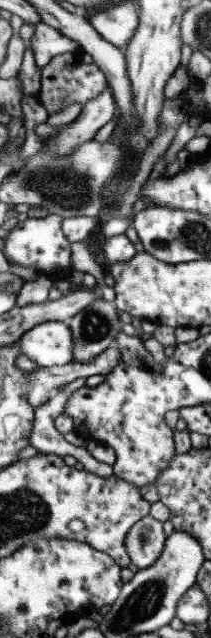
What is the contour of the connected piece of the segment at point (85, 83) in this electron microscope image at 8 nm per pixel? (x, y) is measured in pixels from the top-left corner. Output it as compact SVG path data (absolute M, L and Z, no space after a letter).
M76 52L63 53L53 57L49 64L41 69L40 83L41 87L37 98L49 116L59 113L73 103L81 103L84 106L108 88L108 81L99 66L95 63L91 63L91 65L83 63L81 54Z

